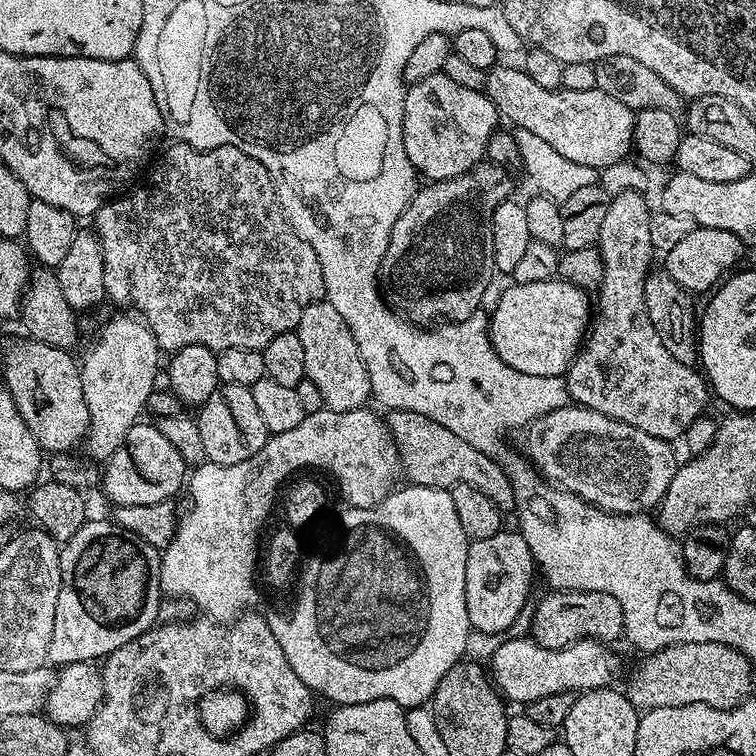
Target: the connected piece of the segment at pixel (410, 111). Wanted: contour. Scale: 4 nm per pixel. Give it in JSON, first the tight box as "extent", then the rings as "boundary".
{"extent":[404,72,498,182],"boundary":[[[443,72],[422,78],[422,82],[411,85],[404,94],[404,149],[406,150],[406,158],[410,158],[417,173],[428,182],[466,174],[485,159],[492,133],[498,128],[496,120],[498,121],[496,108],[483,91],[466,90],[466,86],[458,86],[458,82],[446,78]]]}

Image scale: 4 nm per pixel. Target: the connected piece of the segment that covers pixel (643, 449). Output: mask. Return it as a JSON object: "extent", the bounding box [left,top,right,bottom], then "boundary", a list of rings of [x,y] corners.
{"extent":[523,408,678,516],"boundary":[[[555,408],[532,421],[523,436],[523,455],[548,483],[620,516],[651,513],[664,499],[678,467],[669,441],[589,408]]]}

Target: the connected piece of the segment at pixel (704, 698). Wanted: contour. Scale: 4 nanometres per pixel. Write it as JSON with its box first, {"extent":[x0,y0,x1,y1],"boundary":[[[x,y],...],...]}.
{"extent":[626,642,753,710],"boundary":[[[686,642],[647,653],[636,664],[628,680],[626,695],[637,710],[666,706],[705,704],[715,708],[736,708],[753,695],[753,661],[722,642]]]}

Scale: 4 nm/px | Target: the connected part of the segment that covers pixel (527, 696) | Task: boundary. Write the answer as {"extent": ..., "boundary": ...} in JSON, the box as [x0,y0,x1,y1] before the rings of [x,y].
{"extent":[490,638,620,706],"boundary":[[[531,638],[505,639],[490,658],[490,679],[505,701],[526,706],[546,694],[589,692],[613,683],[620,660],[599,640],[579,640],[565,648],[547,648]]]}

